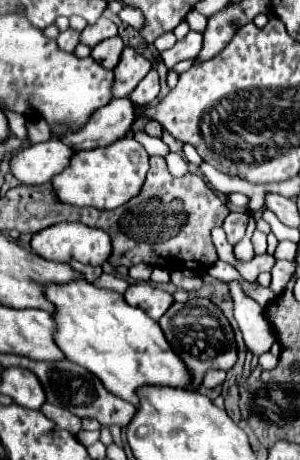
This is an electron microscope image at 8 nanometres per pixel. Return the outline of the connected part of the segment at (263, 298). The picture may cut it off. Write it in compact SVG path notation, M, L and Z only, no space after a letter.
M241 279L241 285L243 285L243 291L245 291L251 299L255 299L259 305L263 305L263 307L277 297L277 295L275 295L271 289L267 289L267 287L257 287L257 289L255 289L255 287L251 287L249 283L245 283L243 279Z

